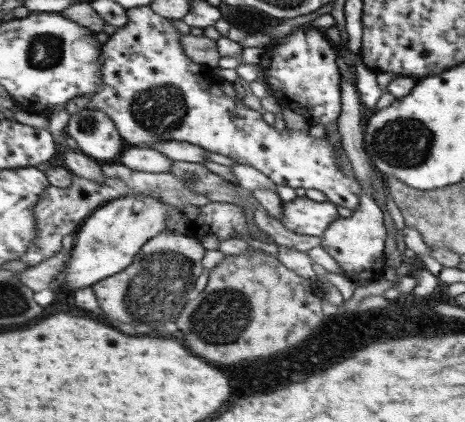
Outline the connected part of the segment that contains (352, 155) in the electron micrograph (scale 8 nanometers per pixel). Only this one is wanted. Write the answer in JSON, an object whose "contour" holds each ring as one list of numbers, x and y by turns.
{"contour":[[340,75,340,113,336,123,340,134,342,149,345,151,346,157,351,163,353,177,359,182,364,182,366,191,374,200,375,190,373,184,373,174,368,156,363,148,362,135,362,106,359,104,358,92,355,86]]}

